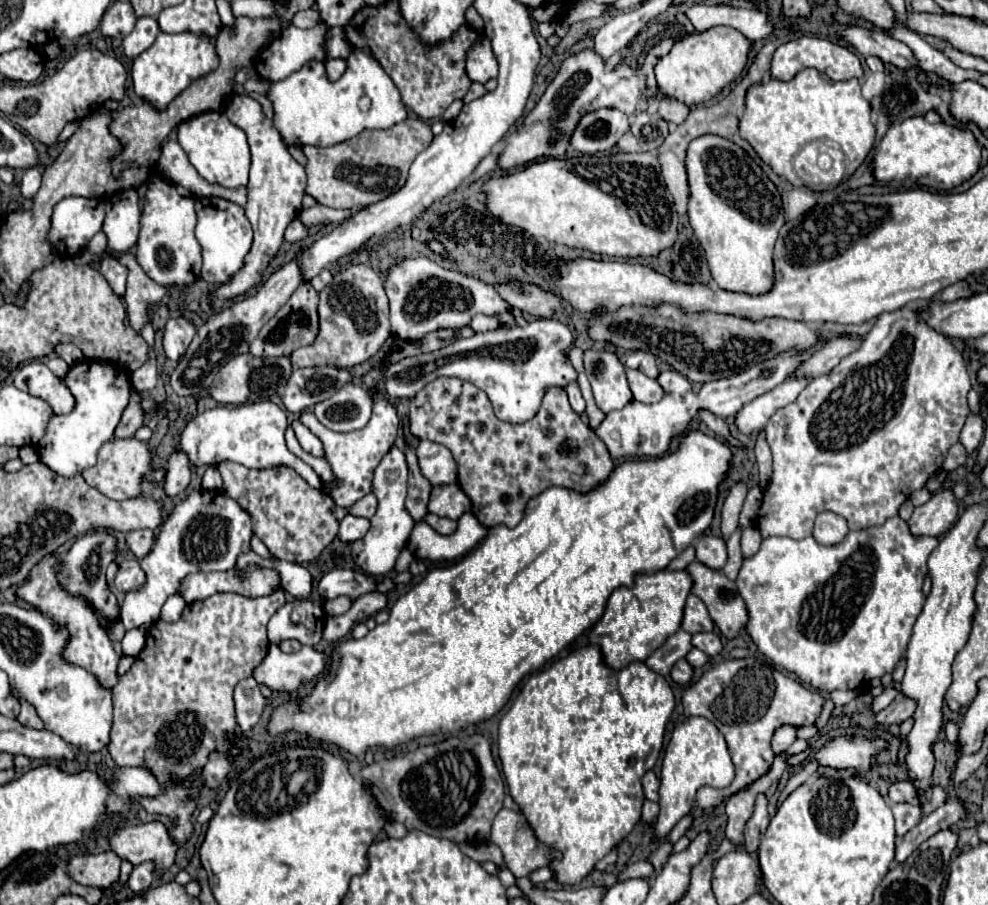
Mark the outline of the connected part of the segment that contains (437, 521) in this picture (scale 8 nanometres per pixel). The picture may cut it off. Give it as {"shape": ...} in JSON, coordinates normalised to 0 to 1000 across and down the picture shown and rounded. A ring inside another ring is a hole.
{"shape":[[[432,567],[428,576],[430,576],[430,578],[434,578],[442,589],[448,589],[448,591],[459,589],[459,587],[461,587],[461,582],[463,582],[463,578],[461,578],[459,573],[444,571],[444,569],[438,569],[438,567]]]}

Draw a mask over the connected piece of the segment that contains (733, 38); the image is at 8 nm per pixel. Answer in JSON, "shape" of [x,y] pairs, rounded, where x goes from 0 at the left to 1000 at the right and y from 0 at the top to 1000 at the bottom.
{"shape":[[[722,30],[712,36],[695,39],[687,43],[681,50],[681,54],[665,67],[663,72],[665,105],[683,107],[691,112],[695,118],[703,118],[705,114],[718,112],[734,94],[738,94],[752,81],[758,54],[760,54],[758,43],[752,36],[744,34],[742,30]]]}

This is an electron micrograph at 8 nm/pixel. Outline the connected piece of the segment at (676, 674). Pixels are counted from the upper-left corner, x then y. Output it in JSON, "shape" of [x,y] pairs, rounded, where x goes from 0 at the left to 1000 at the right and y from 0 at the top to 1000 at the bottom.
{"shape":[[[687,728],[687,730],[681,735],[681,739],[679,739],[679,750],[681,750],[683,755],[687,755],[687,757],[695,757],[695,755],[699,752],[699,748],[701,748],[699,735],[697,735],[693,728]]]}

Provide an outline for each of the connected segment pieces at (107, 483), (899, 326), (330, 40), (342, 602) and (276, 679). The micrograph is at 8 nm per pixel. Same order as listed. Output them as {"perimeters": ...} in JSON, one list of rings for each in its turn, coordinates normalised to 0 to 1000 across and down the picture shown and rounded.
{"perimeters":[[[[135,483],[133,485],[112,485],[100,496],[98,512],[94,516],[90,516],[88,520],[84,520],[84,529],[92,538],[100,540],[106,549],[116,551],[116,554],[124,554],[124,551],[139,549],[143,545],[145,525],[149,525],[149,520],[153,516],[155,516],[155,509],[153,509],[153,501],[147,490],[143,490]]],[[[914,339],[914,341],[908,341],[904,346],[894,346],[865,390],[857,392],[841,412],[837,412],[833,417],[827,417],[827,419],[821,419],[819,425],[809,434],[809,439],[801,448],[793,450],[784,459],[780,459],[780,463],[774,472],[774,483],[776,483],[776,490],[780,494],[780,501],[782,501],[782,527],[780,527],[780,534],[778,534],[774,547],[772,547],[770,562],[766,567],[766,580],[770,585],[772,596],[780,593],[780,591],[815,596],[823,587],[825,571],[833,565],[843,565],[843,567],[851,569],[859,578],[861,587],[894,580],[900,571],[906,571],[912,556],[924,543],[936,538],[938,529],[952,518],[961,494],[971,487],[971,476],[975,474],[977,461],[981,456],[981,448],[979,448],[981,430],[983,430],[983,423],[981,423],[981,412],[979,412],[979,406],[977,406],[975,390],[971,390],[959,372],[946,368],[942,361],[932,357],[924,341]]],[[[337,30],[333,32],[333,41],[331,41],[331,65],[349,65],[355,59],[355,52],[351,52],[351,48],[347,48],[347,32],[345,30]]],[[[343,660],[343,662],[337,662],[337,664],[331,664],[329,666],[329,680],[331,682],[341,682],[341,680],[351,677],[353,671],[355,671],[355,662]]],[[[274,713],[256,748],[276,764],[299,766],[303,755],[319,752],[327,746],[327,737],[331,737],[331,730],[325,719],[307,715],[301,722],[286,722],[280,713]]]]}

